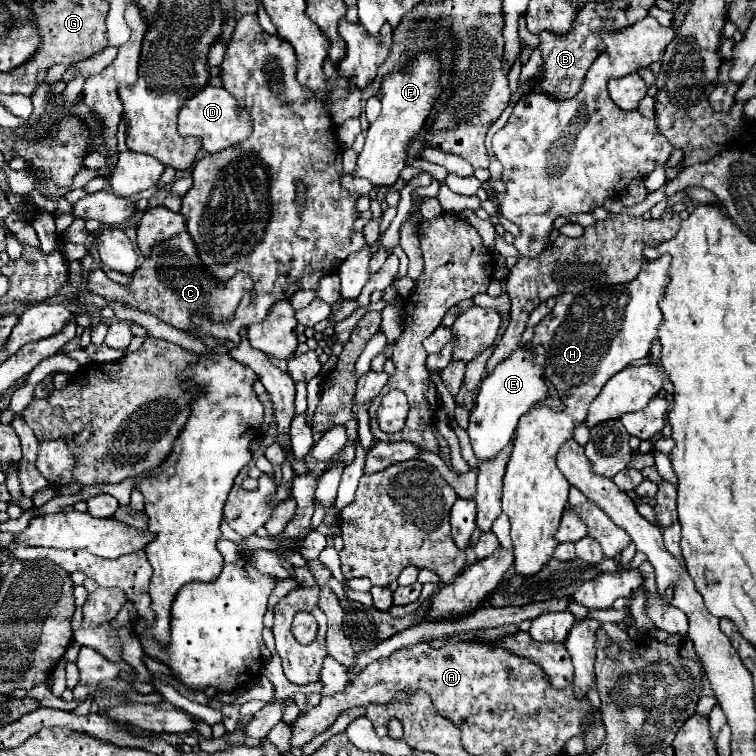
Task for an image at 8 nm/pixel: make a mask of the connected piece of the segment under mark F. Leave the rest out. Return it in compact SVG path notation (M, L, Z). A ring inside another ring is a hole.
M420 54L408 70L392 72L384 76L380 88L382 112L366 130L364 150L358 154L356 168L352 172L354 178L366 178L376 188L392 186L398 180L402 166L406 164L406 146L420 132L424 120L428 118L434 98L440 94L440 78L438 78L438 62L428 62L428 54Z

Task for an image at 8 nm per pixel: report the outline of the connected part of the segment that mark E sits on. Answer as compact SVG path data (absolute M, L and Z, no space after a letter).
M516 348L510 358L500 362L492 374L488 374L478 390L476 396L476 406L470 412L470 422L468 422L468 436L472 450L478 460L494 460L494 456L510 444L518 418L528 412L536 402L540 402L544 396L548 396L548 388L542 380L542 362L544 362L544 352L538 348L538 352L526 352L526 348Z

